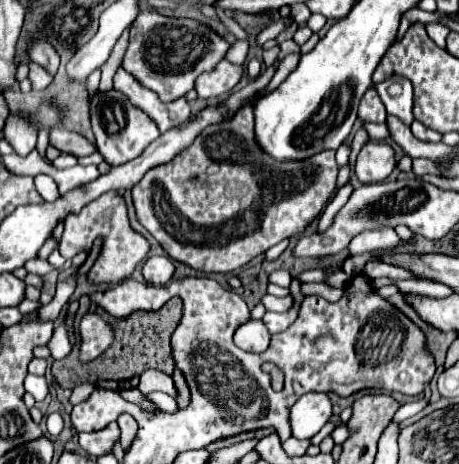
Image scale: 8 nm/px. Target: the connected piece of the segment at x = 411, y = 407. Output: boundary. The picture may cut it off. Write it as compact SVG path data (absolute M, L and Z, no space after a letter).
M426 384L424 395L421 401L413 401L407 403L399 408L393 417L393 421L401 423L406 418L412 417L423 410L430 400L431 388L429 384Z

